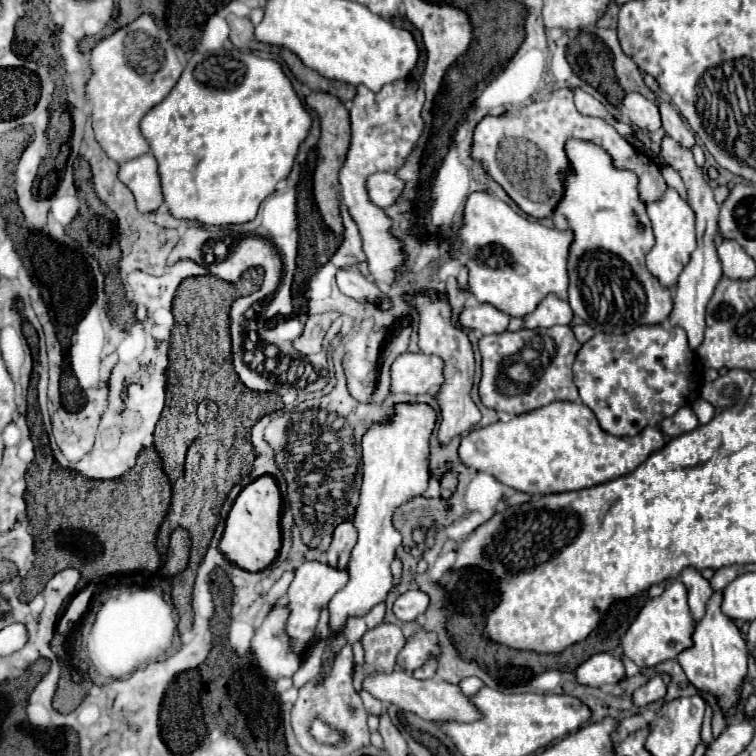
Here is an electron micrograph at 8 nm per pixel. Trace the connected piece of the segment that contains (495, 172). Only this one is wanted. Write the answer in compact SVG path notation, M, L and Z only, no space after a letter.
M568 88L554 90L550 100L538 100L530 106L524 106L518 114L500 114L500 116L484 116L472 134L472 160L486 162L486 172L492 180L496 180L506 194L528 214L534 218L550 216L556 204L562 198L564 182L562 174L568 166L564 142L568 138L592 140L602 146L614 160L616 168L634 170L640 178L640 198L642 202L658 200L666 182L660 174L660 168L642 152L638 152L628 140L624 140L610 124L602 118L584 116L572 104L572 92Z

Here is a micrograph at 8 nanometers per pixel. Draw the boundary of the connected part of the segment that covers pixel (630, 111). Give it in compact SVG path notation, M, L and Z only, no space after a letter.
M626 92L620 104L620 110L632 124L636 124L642 130L652 132L662 126L658 106L638 92Z

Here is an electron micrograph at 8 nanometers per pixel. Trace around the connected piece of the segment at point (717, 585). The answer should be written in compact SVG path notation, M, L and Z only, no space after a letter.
M726 566L726 568L718 568L714 572L714 576L710 578L710 586L716 590L716 592L722 592L736 576L738 576L738 566Z

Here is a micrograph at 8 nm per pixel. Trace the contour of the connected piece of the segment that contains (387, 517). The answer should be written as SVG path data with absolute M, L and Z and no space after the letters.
M398 404L396 414L386 424L376 424L368 430L362 440L362 464L364 482L360 490L360 504L356 508L354 526L358 532L358 542L352 550L348 564L348 584L330 600L330 642L328 642L328 664L322 666L326 672L344 646L344 626L348 618L364 616L376 604L384 602L392 590L390 564L394 560L396 548L402 544L400 532L392 526L392 512L396 506L404 504L412 496L424 494L428 488L428 440L434 430L436 412L426 404Z

